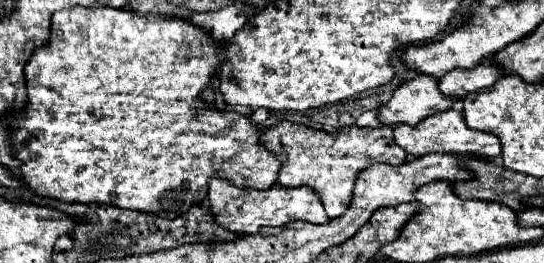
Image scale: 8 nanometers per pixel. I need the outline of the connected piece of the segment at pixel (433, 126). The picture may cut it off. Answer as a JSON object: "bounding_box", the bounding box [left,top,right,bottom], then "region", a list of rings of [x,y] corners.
{"bounding_box":[394,109,502,159],"region":[[[458,109],[434,113],[434,115],[426,117],[424,121],[420,121],[416,127],[398,125],[398,127],[394,127],[394,139],[408,155],[414,155],[414,157],[422,157],[422,155],[430,155],[430,153],[470,153],[470,155],[478,155],[478,157],[496,159],[502,153],[498,137],[484,133],[484,131],[470,129],[464,121],[462,111],[458,111]]]}

